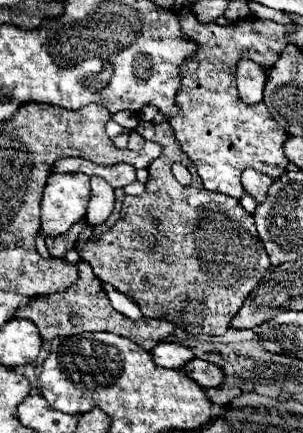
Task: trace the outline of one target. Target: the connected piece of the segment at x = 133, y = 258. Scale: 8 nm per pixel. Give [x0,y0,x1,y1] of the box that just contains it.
[76,123,270,335]

